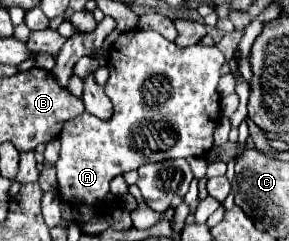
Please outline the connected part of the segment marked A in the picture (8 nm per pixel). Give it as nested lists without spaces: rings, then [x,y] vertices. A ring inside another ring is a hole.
[[[133,29],[133,31],[127,31],[127,33],[121,33],[119,39],[111,45],[111,51],[109,51],[109,81],[105,83],[105,93],[109,95],[111,103],[113,103],[113,117],[111,121],[99,121],[97,117],[91,117],[89,113],[83,113],[71,121],[67,121],[67,125],[63,125],[63,131],[59,135],[61,139],[61,151],[59,151],[59,159],[55,163],[57,167],[57,187],[59,187],[59,199],[63,203],[69,203],[69,205],[89,205],[93,209],[101,209],[101,207],[107,207],[107,195],[109,195],[109,181],[113,177],[117,177],[119,173],[127,173],[127,171],[133,171],[133,169],[139,169],[139,165],[145,165],[147,161],[163,161],[163,159],[171,159],[171,157],[203,157],[211,151],[213,147],[213,131],[221,119],[221,107],[219,107],[219,93],[217,93],[217,83],[219,83],[219,69],[221,65],[225,63],[225,57],[223,53],[217,49],[217,47],[205,47],[201,43],[197,45],[191,45],[191,47],[177,47],[175,43],[167,41],[161,33],[157,31],[145,31],[145,29]]]

